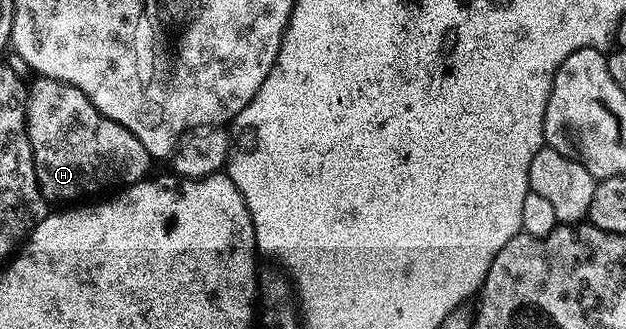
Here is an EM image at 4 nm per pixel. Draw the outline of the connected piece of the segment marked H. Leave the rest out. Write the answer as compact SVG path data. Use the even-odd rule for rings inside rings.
M35 78L35 81L30 81L27 93L27 137L33 150L39 189L48 202L79 202L94 197L91 196L94 192L103 192L106 188L118 189L120 186L137 184L140 180L148 179L150 172L147 171L153 164L149 150L137 142L134 134L125 130L125 126L113 122L113 118L105 118L105 114L101 114L101 110L97 110L97 106L93 106L93 102L89 102L81 90L77 90L77 86L60 80Z

